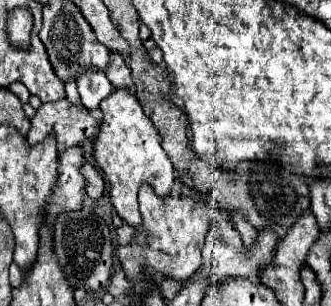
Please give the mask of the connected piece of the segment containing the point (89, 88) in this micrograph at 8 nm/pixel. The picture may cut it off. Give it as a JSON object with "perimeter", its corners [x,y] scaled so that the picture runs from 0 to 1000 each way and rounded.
{"perimeter":[[[278,219],[260,239],[242,239],[230,271],[236,271],[236,304],[248,324],[248,343],[260,356],[296,356],[302,330],[320,324],[344,291],[338,271],[326,265],[326,252],[314,245],[314,232],[296,219]]]}

